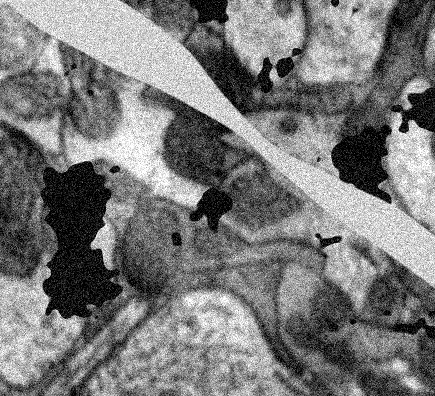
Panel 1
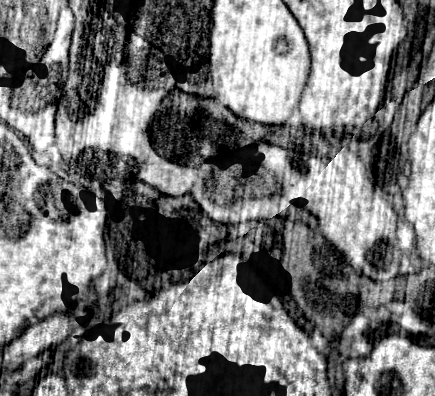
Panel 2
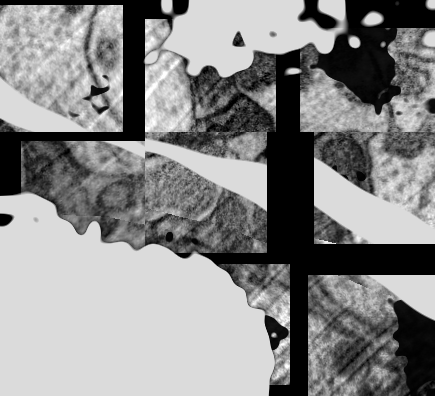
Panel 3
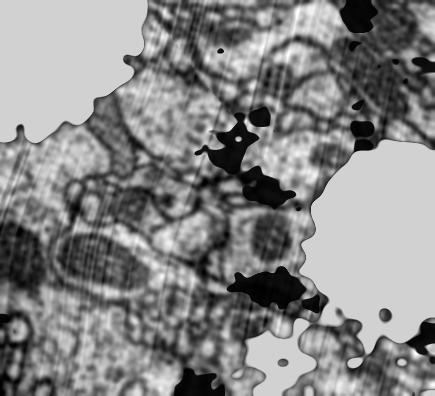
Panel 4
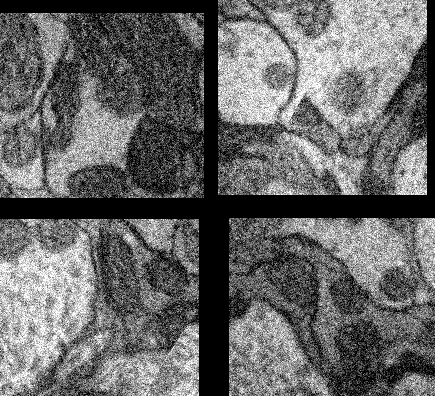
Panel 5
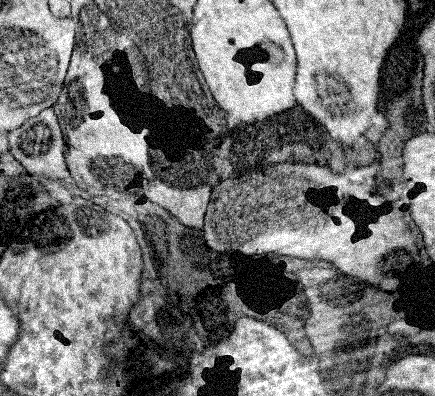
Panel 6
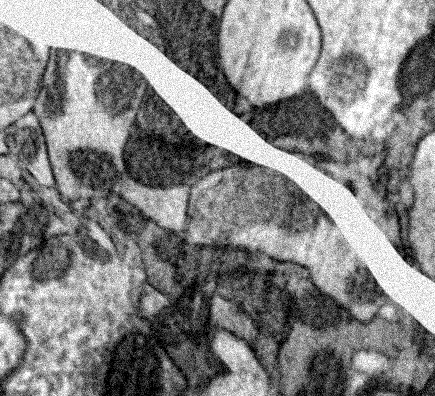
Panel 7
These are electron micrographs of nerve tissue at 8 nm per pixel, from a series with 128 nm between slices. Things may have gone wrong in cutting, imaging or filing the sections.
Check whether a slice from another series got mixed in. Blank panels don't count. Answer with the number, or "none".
4

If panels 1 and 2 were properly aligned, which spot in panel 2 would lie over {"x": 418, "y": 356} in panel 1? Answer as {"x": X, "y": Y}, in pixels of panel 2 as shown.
{"x": 416, "y": 291}

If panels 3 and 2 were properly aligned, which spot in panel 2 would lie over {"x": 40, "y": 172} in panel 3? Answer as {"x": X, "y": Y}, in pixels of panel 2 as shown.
{"x": 433, "y": 95}

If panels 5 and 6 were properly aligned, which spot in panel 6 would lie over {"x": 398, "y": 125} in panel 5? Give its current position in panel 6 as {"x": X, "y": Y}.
{"x": 389, "y": 118}

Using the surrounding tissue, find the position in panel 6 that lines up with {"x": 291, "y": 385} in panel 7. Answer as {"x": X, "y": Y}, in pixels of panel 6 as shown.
{"x": 330, "y": 365}

